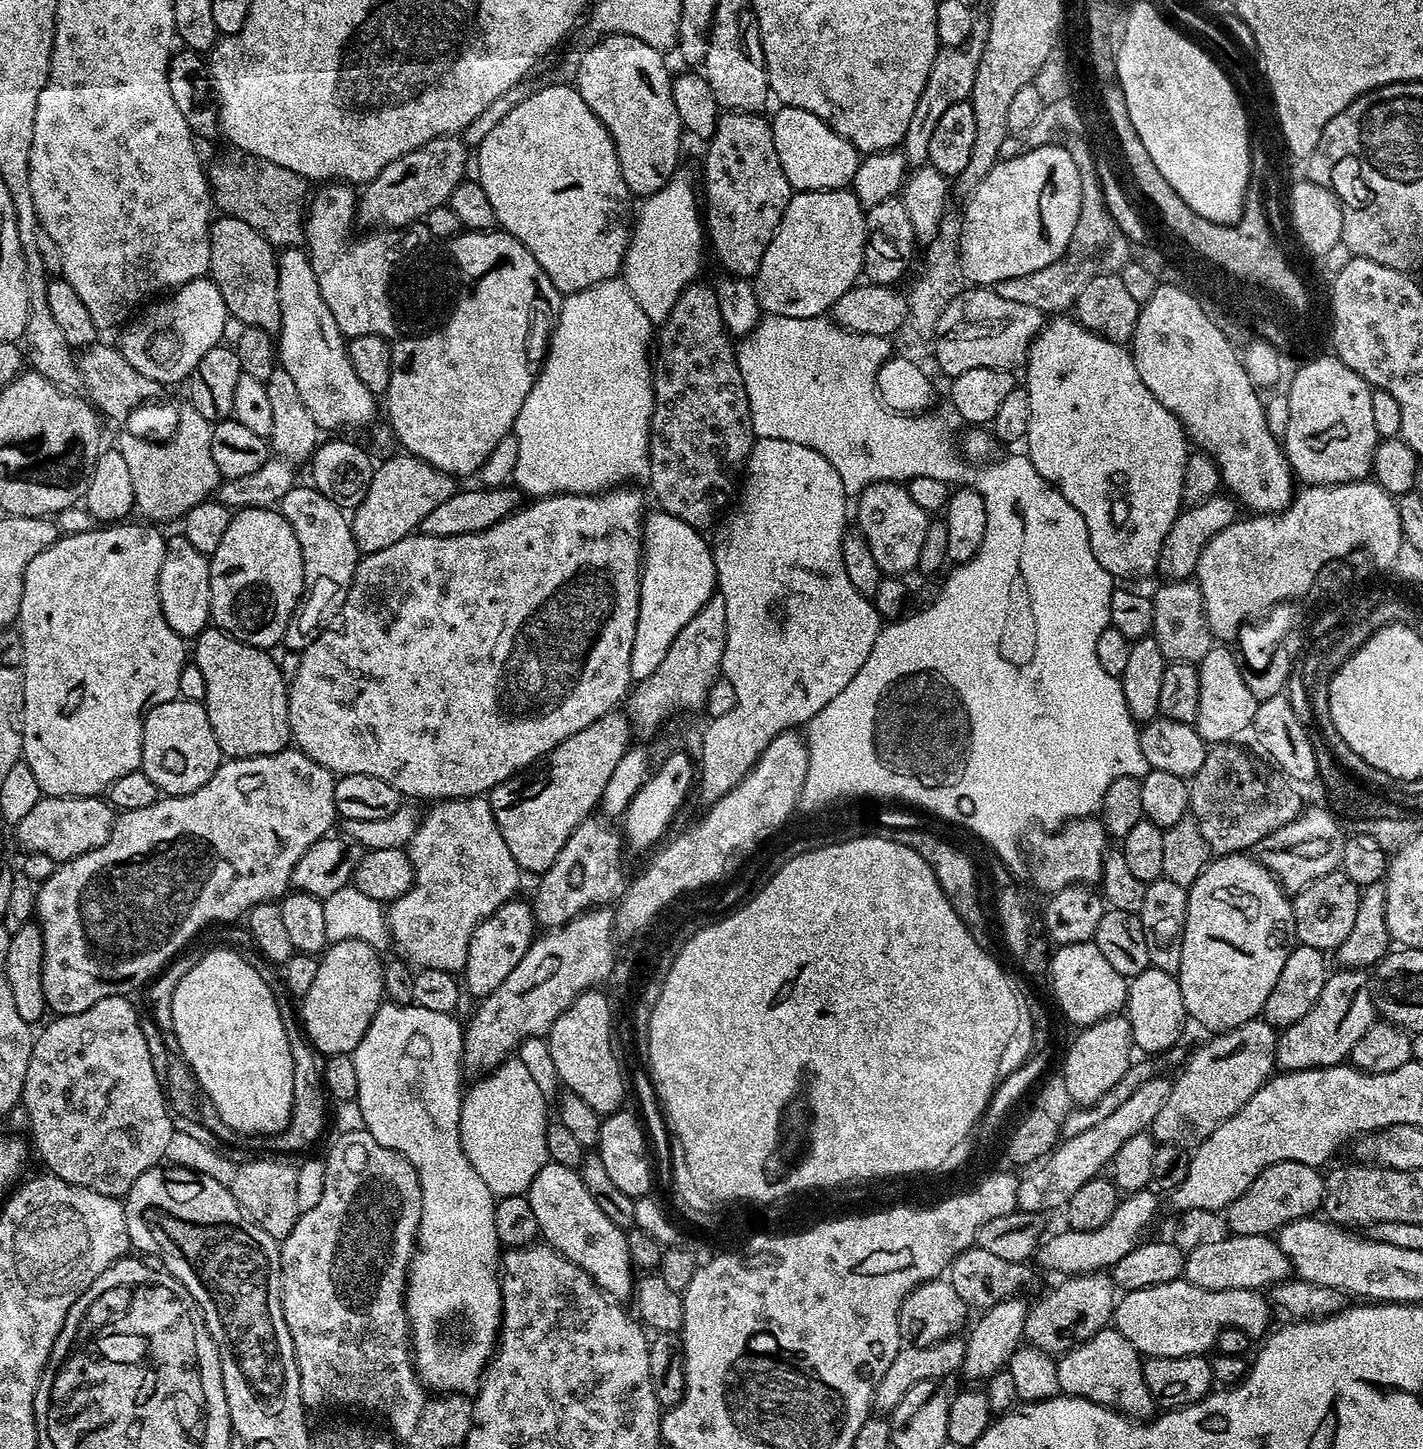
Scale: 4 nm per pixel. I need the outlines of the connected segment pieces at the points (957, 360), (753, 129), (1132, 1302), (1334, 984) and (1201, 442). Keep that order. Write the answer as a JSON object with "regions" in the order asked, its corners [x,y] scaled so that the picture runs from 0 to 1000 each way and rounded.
{"regions":[[[[683,197],[670,206],[665,210],[658,223],[658,248],[666,261],[676,258],[679,255],[688,254],[713,255],[713,251],[719,252],[722,249],[722,244],[726,235],[731,231],[732,226],[735,223],[734,216],[728,213],[727,209],[718,211],[718,208],[710,208],[710,206],[704,206],[696,198]]],[[[509,77],[503,84],[503,89],[500,97],[497,97],[495,105],[495,133],[493,130],[493,135],[498,137],[498,149],[496,146],[496,160],[500,163],[500,171],[503,173],[503,177],[506,179],[506,182],[509,185],[509,188],[514,189],[517,192],[531,191],[533,184],[535,181],[535,175],[538,175],[538,170],[541,170],[541,167],[544,164],[544,161],[548,156],[548,151],[552,145],[552,142],[555,139],[555,137],[558,135],[558,130],[555,128],[555,126],[552,126],[552,120],[550,120],[550,112],[547,112],[547,104],[544,104],[544,95],[543,95],[543,87],[539,82],[536,83],[536,79],[530,77]]],[[[830,882],[819,885],[817,888],[808,888],[803,890],[790,892],[783,903],[783,916],[788,920],[795,928],[805,937],[831,937],[831,936],[846,936],[855,930],[859,918],[868,918],[875,923],[885,922],[891,916],[891,903],[892,897],[890,894],[883,890],[848,890]]],[[[940,669],[936,674],[934,673],[929,680],[929,686],[912,705],[902,710],[897,718],[897,733],[900,738],[906,740],[914,740],[918,737],[937,737],[938,734],[945,734],[949,729],[952,721],[954,716],[963,711],[963,708],[968,703],[967,695],[964,694],[964,683],[963,674],[959,669]]],[[[816,196],[812,198],[811,203],[803,210],[801,219],[798,223],[798,227],[794,235],[794,242],[796,249],[798,251],[800,258],[803,261],[803,264],[805,264],[805,269],[808,269],[808,272],[811,272],[811,275],[814,277],[817,277],[817,280],[822,286],[825,286],[825,288],[829,292],[829,295],[832,296],[832,300],[838,307],[841,306],[841,310],[845,311],[850,315],[853,316],[854,320],[857,324],[857,331],[859,336],[863,336],[866,340],[865,342],[868,343],[872,348],[877,348],[878,354],[880,355],[896,355],[906,351],[909,344],[909,336],[908,337],[908,331],[909,332],[909,326],[908,320],[905,318],[905,315],[902,313],[902,307],[897,301],[892,298],[890,293],[889,286],[889,277],[885,275],[883,266],[880,264],[878,258],[874,255],[874,250],[872,244],[870,242],[868,237],[860,237],[860,234],[857,229],[855,229],[855,226],[849,223],[849,221],[845,217],[845,211],[843,207],[840,206],[837,202],[826,199],[825,197]]]]}

